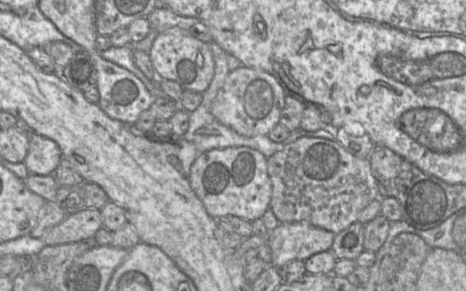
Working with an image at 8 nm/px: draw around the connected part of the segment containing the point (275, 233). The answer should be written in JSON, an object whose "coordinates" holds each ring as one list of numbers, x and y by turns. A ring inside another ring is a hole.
{"coordinates":[[307,222,279,223,269,232,271,265,280,269,294,260,305,261,311,256,331,250,335,234]]}

